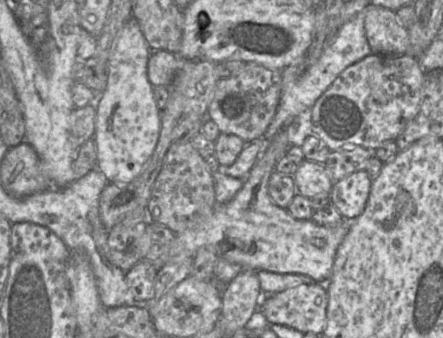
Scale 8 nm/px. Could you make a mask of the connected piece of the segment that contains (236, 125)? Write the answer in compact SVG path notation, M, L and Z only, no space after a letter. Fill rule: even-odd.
M247 62L236 74L221 78L216 86L213 100L208 106L206 117L215 122L223 134L234 134L245 142L263 136L276 113L282 90L280 70Z

